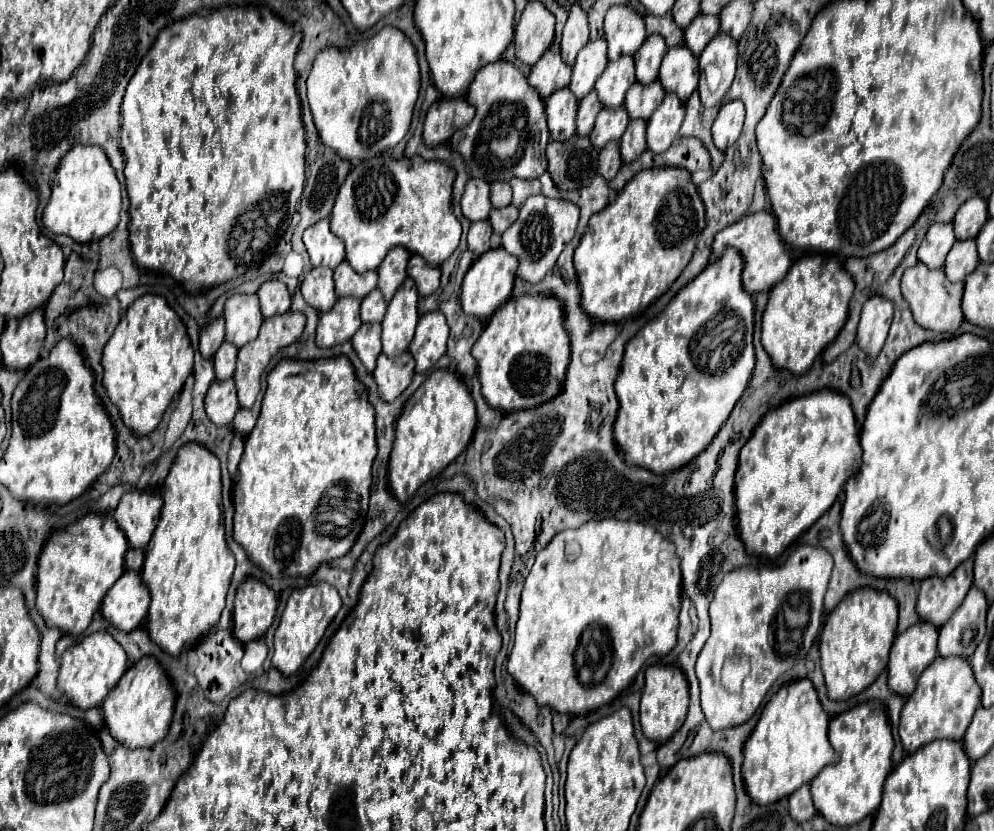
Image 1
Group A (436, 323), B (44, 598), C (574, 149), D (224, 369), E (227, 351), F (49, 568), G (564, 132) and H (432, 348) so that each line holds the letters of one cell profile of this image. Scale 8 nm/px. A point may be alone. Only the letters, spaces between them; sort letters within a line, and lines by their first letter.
A H
B F
C
D E
G

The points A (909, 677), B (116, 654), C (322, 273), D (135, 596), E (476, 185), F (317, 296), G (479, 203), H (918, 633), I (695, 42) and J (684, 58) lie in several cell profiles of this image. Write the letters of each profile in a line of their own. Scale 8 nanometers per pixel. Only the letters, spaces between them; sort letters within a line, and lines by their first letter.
A H
B
C F
D
E G
I
J

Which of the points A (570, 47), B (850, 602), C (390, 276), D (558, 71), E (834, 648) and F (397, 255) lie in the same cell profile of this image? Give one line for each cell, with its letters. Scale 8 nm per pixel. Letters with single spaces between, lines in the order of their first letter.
A
B E
C F
D

